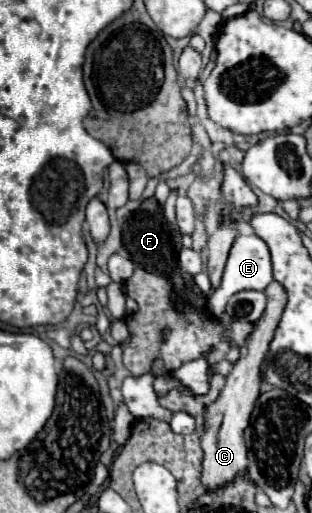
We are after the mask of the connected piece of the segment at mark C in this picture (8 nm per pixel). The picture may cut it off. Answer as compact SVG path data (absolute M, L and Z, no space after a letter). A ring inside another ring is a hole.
M272 282L264 290L268 298L268 306L260 320L254 324L252 334L246 338L244 346L240 348L240 358L236 360L230 376L226 378L226 384L220 392L220 396L204 406L206 408L206 422L204 422L204 434L200 438L200 446L204 450L204 460L202 460L202 476L200 484L208 492L216 492L224 488L228 482L232 482L236 476L246 472L246 446L244 446L244 428L248 426L250 412L254 408L254 402L260 394L260 384L262 384L262 364L268 356L268 346L274 338L276 326L280 322L280 314L284 312L286 306L286 294L284 286L280 282Z

